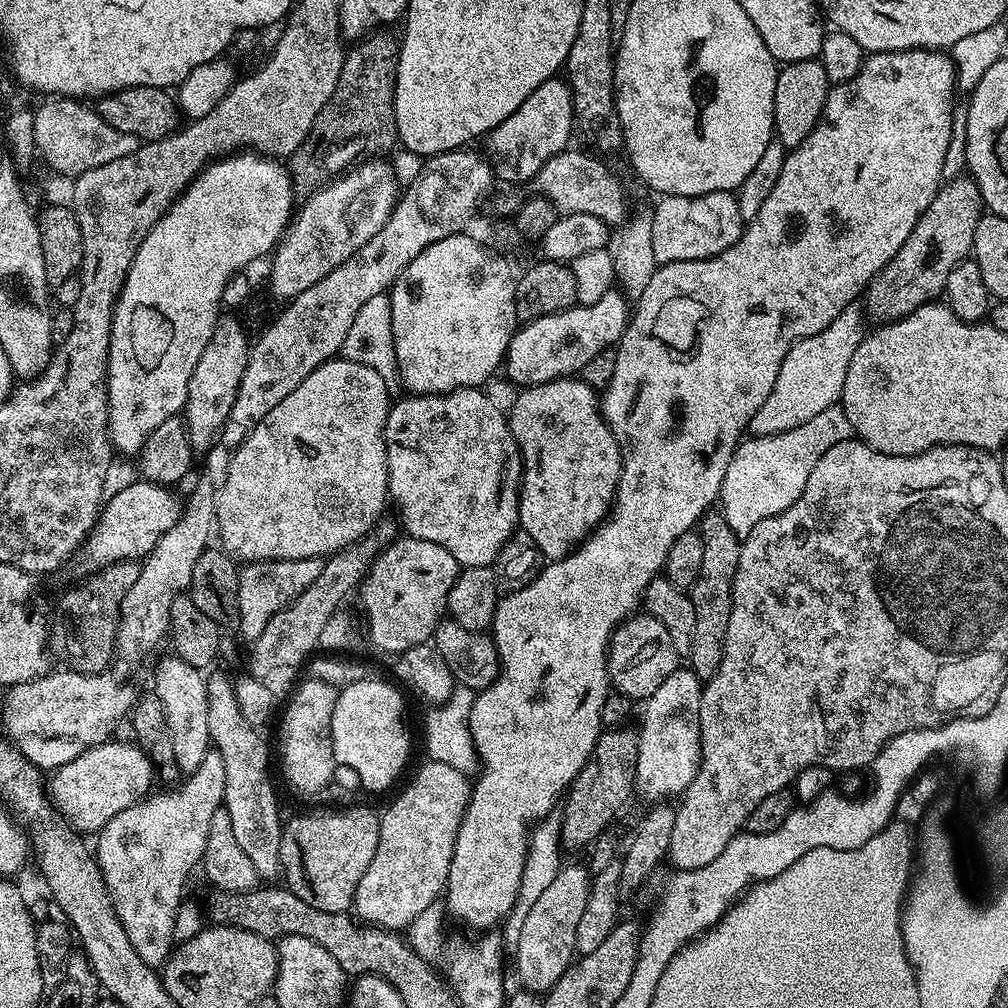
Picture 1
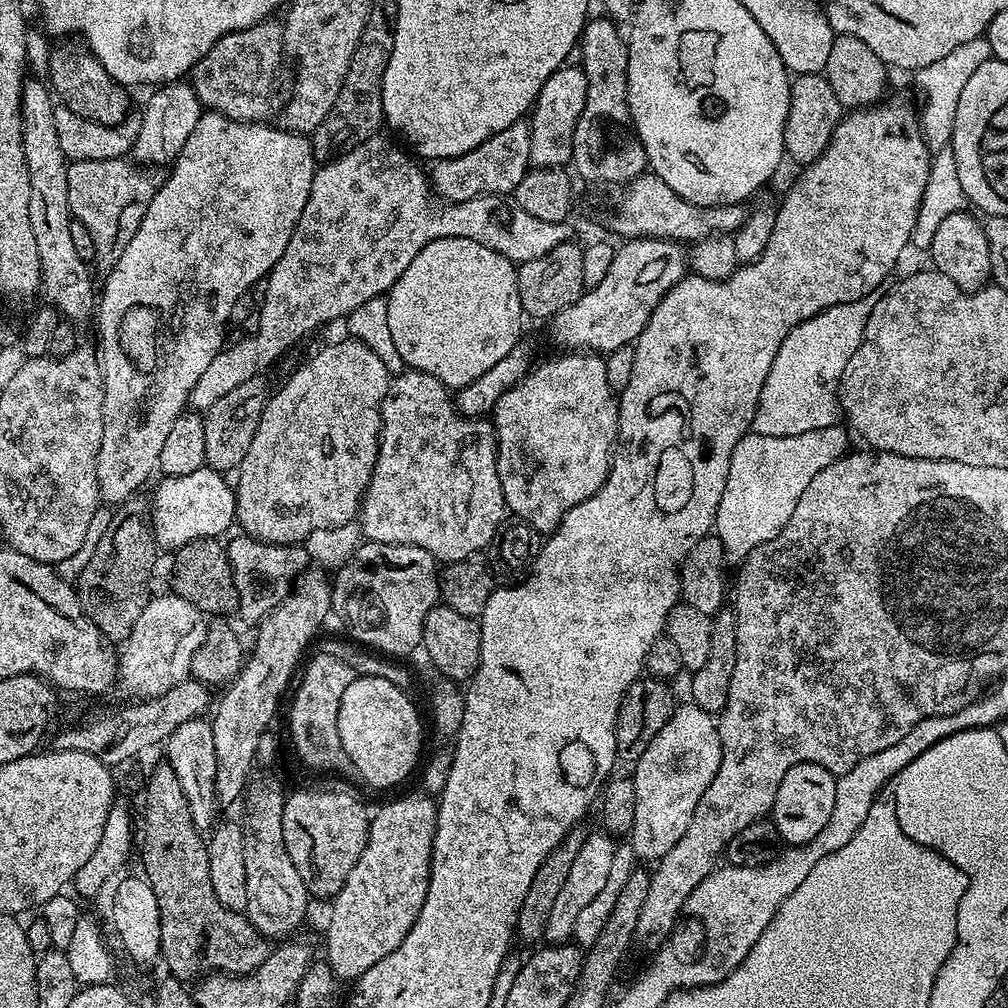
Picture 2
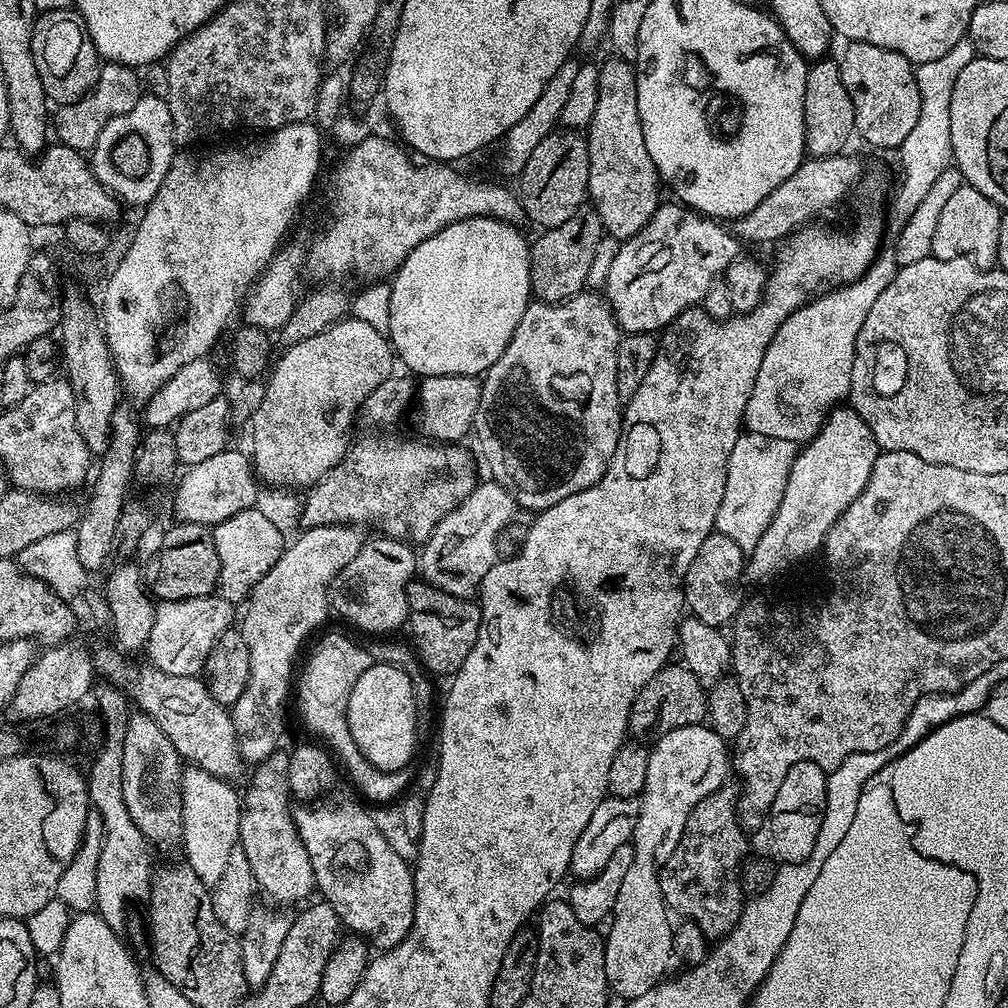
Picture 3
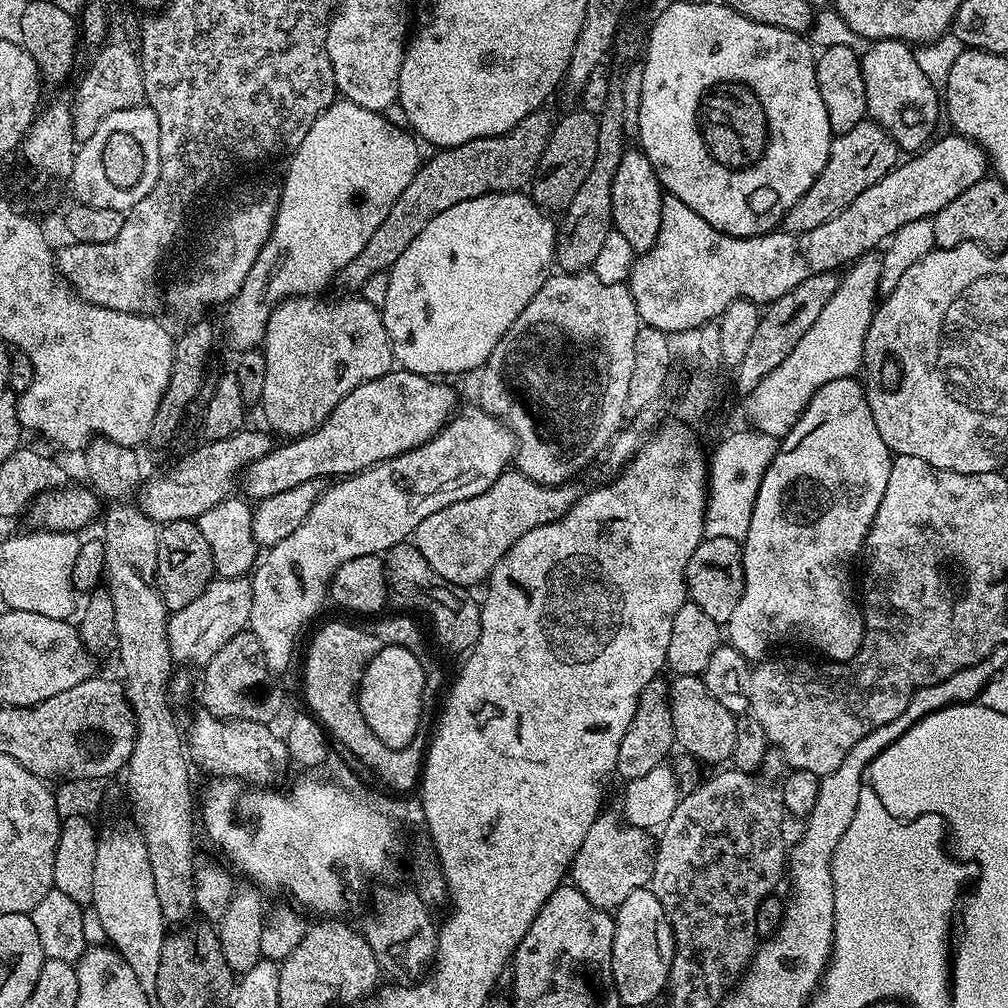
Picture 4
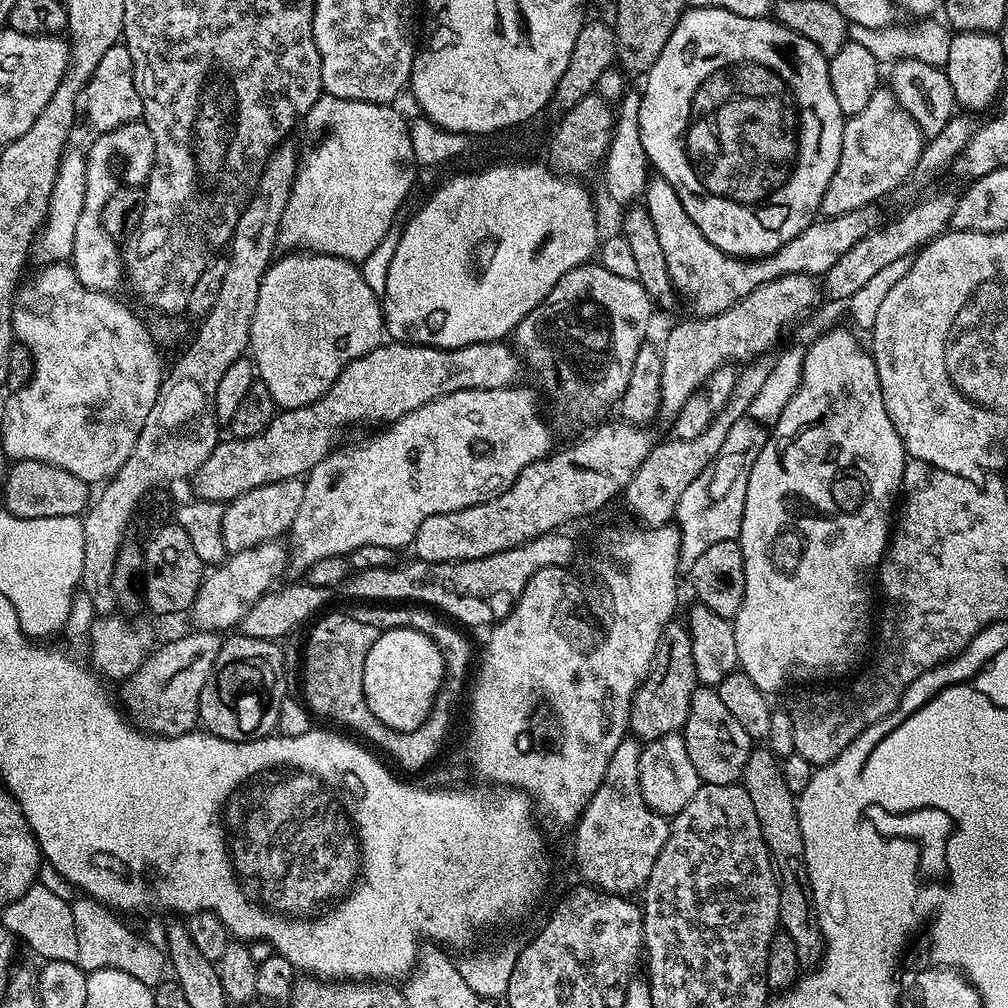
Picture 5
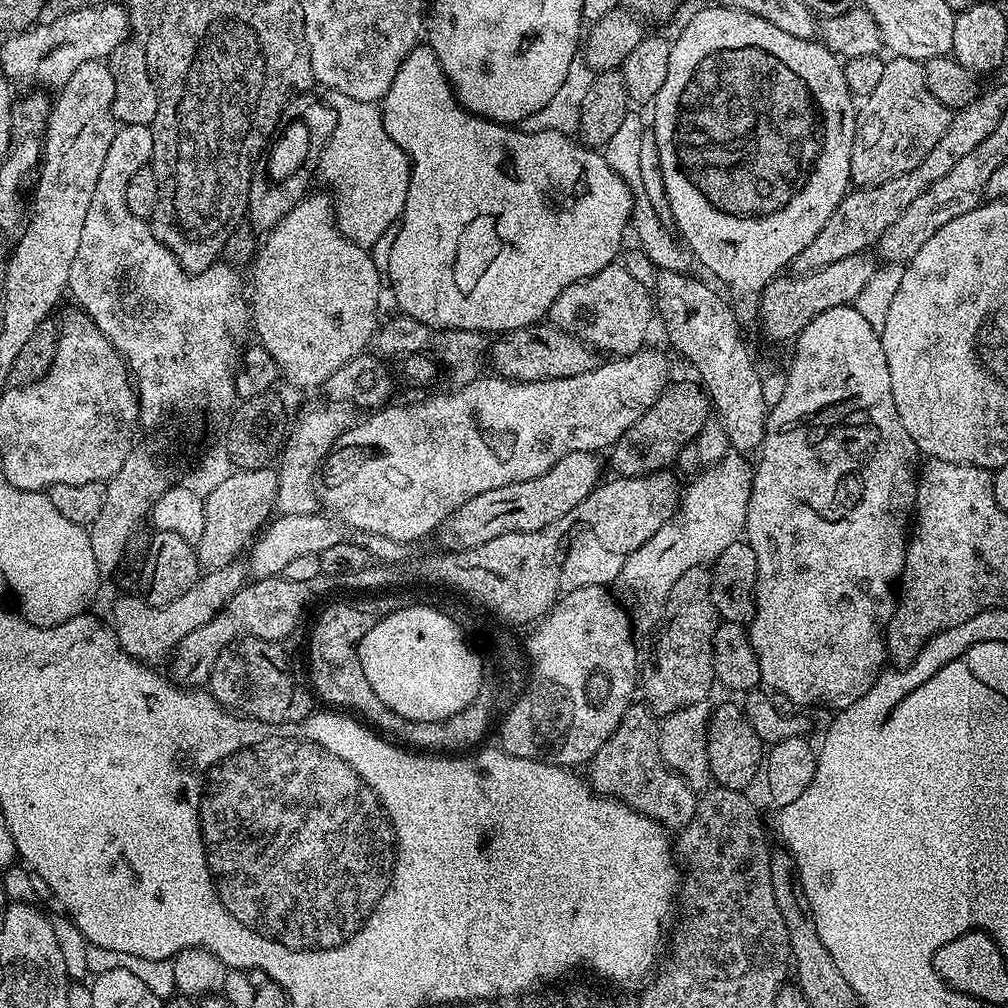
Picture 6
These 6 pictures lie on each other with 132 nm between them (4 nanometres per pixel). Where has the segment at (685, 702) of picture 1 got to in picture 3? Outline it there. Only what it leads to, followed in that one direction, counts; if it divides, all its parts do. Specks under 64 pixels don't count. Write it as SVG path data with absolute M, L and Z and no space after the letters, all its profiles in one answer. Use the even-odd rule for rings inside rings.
M704 722L670 730L651 745L644 791L639 797L640 813L630 841L634 862L630 862L630 870L622 878L604 936L606 978L615 995L617 992L623 998L631 998L646 994L646 990L665 979L664 971L674 960L674 924L668 921L670 909L664 903L660 870L670 854L674 854L674 846L678 846L682 830L686 830L690 810L702 798L724 787L729 779L730 752L724 748L727 748L726 742Z

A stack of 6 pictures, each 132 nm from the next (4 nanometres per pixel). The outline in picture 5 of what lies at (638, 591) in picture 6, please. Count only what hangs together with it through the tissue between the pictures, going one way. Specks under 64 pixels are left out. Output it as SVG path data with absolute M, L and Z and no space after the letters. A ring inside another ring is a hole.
M747 418L734 422L722 450L712 460L712 467L702 470L690 486L686 486L682 498L676 507L674 523L680 530L680 567L691 570L694 562L702 558L705 550L710 550L714 542L726 542L739 537L742 530L742 518L746 510L746 482L750 482L750 470L766 446L769 429L765 425Z

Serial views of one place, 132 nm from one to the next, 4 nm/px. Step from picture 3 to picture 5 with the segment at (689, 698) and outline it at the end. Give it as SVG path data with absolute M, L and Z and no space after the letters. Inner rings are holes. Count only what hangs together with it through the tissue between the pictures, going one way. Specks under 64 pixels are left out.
M697 687L690 702L690 714L684 723L682 735L686 742L686 754L690 754L690 762L694 762L694 770L698 770L703 783L726 786L737 783L743 777L754 741L746 734L746 730L742 730L738 718L734 718L734 714L726 710L715 687Z

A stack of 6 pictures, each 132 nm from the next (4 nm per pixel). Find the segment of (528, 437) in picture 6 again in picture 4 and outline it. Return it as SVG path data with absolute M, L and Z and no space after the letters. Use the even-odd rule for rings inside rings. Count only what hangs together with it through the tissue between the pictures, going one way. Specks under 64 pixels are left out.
M473 406L465 412L457 411L439 434L430 438L430 442L398 458L375 464L364 472L357 472L355 476L345 476L329 483L332 485L321 491L320 499L302 526L298 526L290 538L282 538L282 542L267 549L250 576L252 601L248 628L258 638L269 669L284 668L291 662L300 631L315 618L316 611L323 606L324 600L326 604L330 596L332 575L338 566L342 566L342 562L350 562L350 558L380 556L394 545L405 543L415 533L422 518L430 518L430 514L454 502L474 498L474 494L488 490L503 472L509 471L515 454L516 435L501 420L483 408Z

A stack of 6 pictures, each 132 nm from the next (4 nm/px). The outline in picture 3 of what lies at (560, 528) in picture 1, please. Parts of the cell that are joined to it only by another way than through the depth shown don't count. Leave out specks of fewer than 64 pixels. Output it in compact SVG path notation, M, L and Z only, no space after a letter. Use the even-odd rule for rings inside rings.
M585 290L568 300L555 302L529 303L526 314L522 314L522 322L518 322L518 330L510 338L506 350L490 366L482 376L482 398L478 402L474 437L480 443L480 452L488 463L491 479L502 485L516 500L521 509L529 508L532 514L544 512L550 506L558 506L562 498L570 498L570 494L578 494L590 486L594 486L606 474L610 462L614 458L614 450L620 441L622 427L622 401L618 394L618 346L622 329L612 316L612 307L599 291Z

